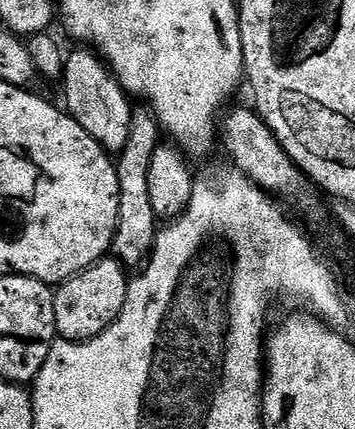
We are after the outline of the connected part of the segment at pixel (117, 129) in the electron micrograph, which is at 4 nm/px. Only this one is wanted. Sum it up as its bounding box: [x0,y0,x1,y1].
[61,51,132,154]

